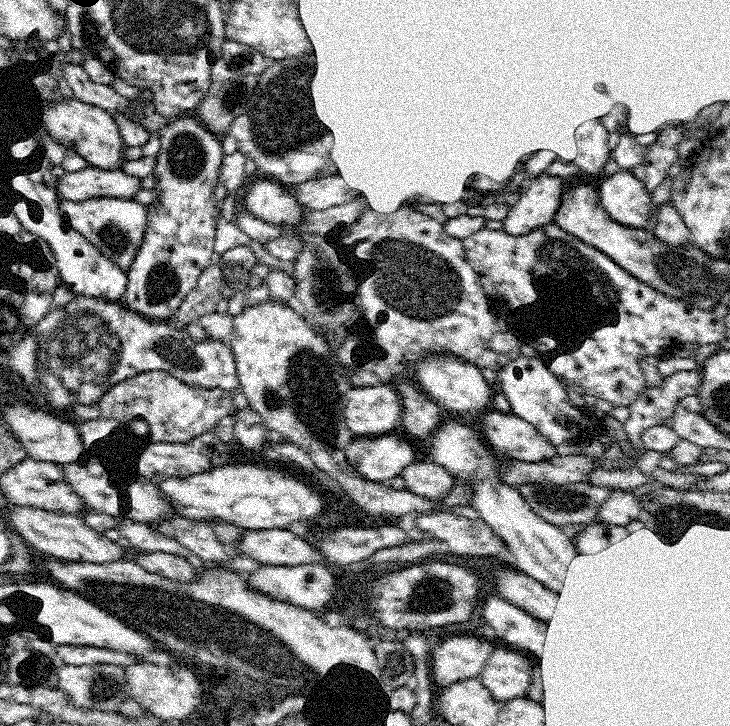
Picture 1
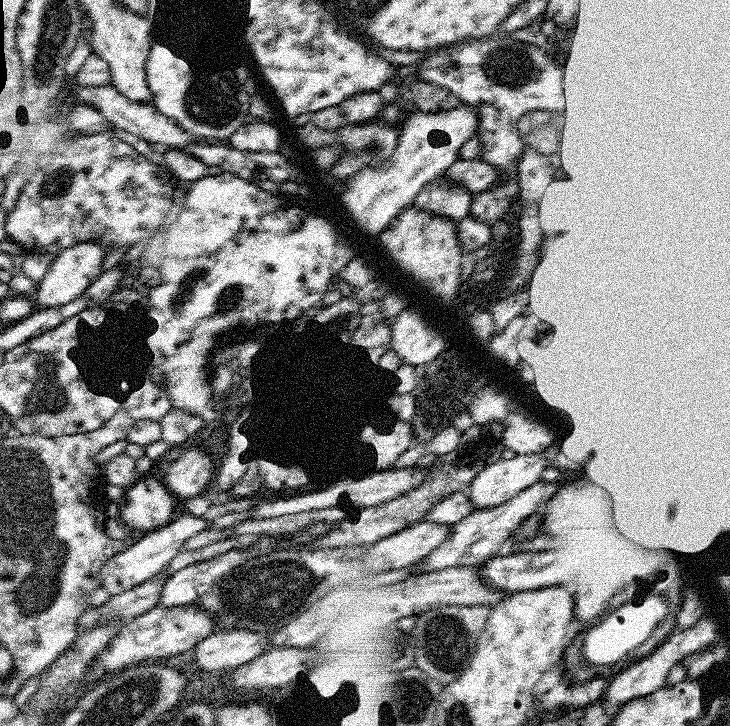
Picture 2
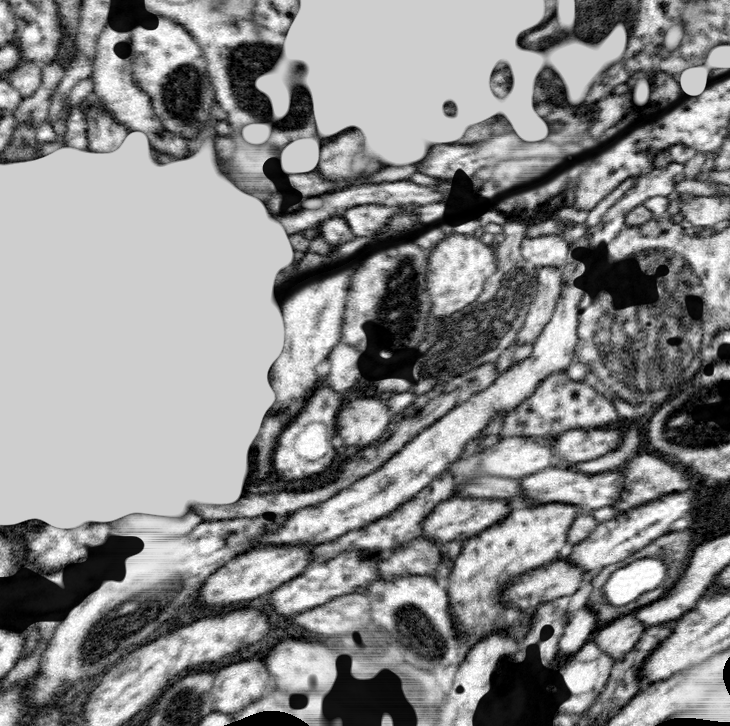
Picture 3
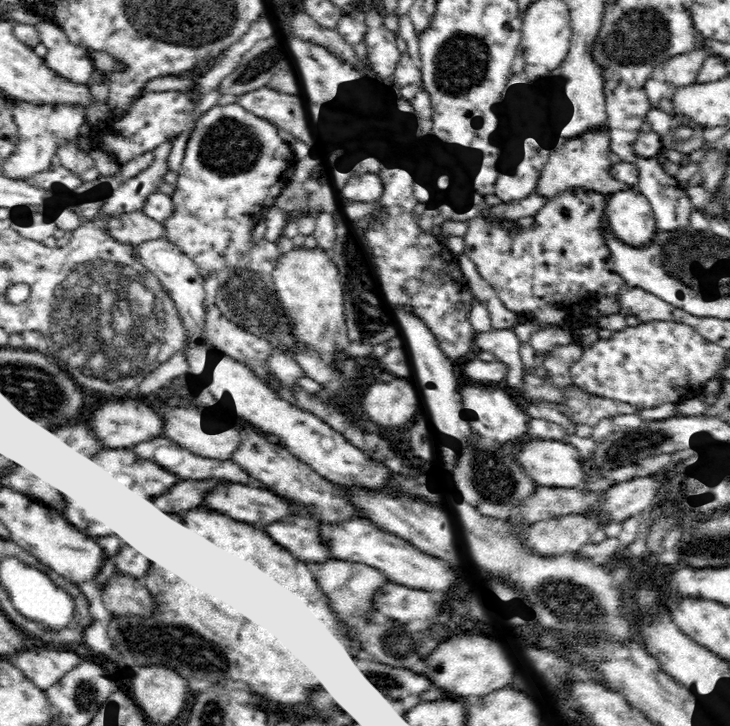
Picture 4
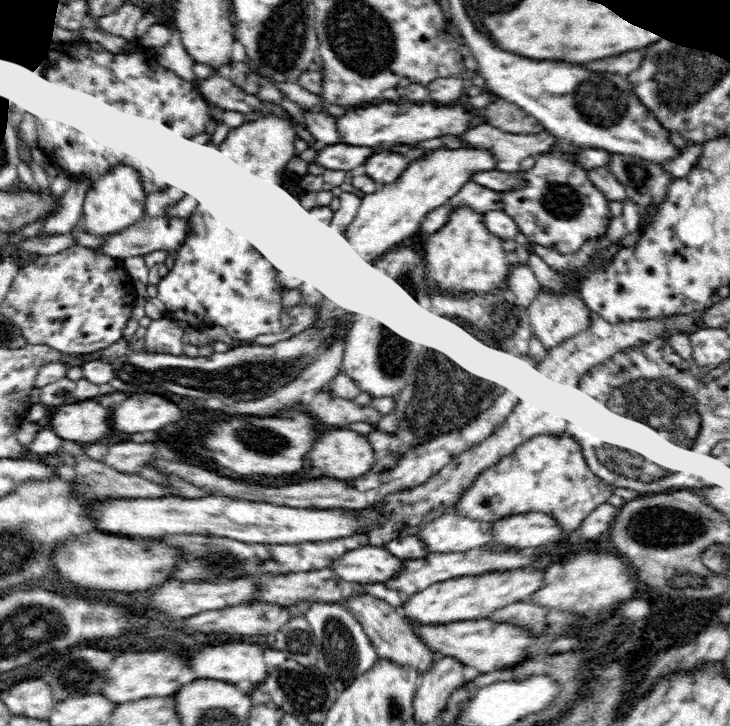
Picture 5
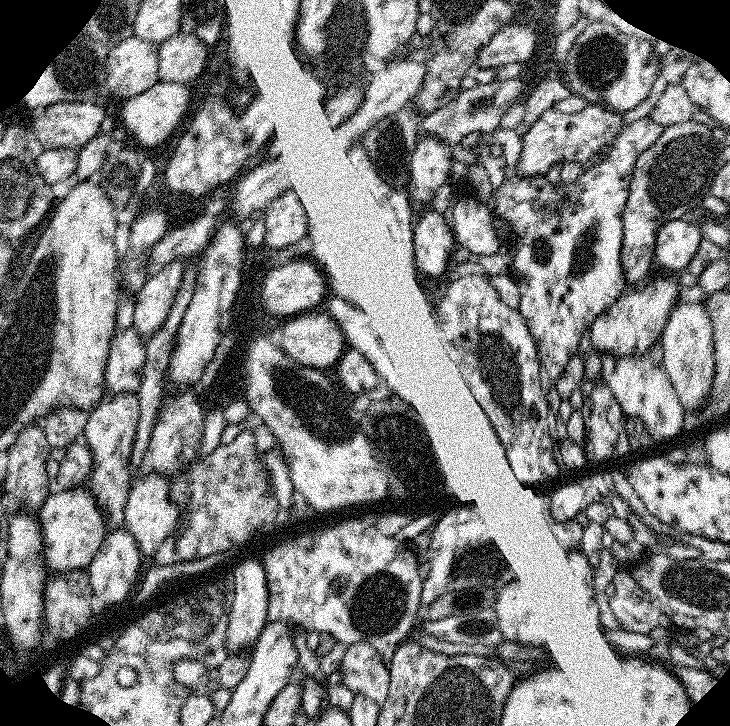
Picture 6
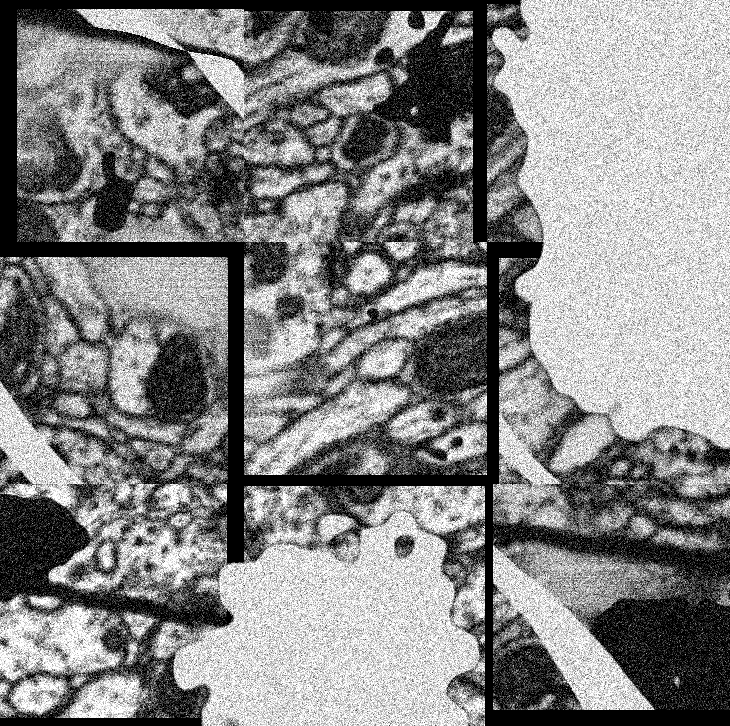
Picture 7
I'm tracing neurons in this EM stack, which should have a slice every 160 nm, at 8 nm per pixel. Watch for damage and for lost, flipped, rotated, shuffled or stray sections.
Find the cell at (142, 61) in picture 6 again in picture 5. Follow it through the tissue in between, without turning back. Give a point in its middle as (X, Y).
(144, 722)

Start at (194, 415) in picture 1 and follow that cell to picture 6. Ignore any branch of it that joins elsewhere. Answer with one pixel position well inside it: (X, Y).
(225, 498)

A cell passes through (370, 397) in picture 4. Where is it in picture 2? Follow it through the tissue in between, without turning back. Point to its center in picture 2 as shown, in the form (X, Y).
(381, 443)

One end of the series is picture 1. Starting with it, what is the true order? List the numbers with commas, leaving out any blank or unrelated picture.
1, 6, 4, 3, 5, 2, 7

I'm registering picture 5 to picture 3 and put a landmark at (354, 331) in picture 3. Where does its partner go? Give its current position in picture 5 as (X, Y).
(349, 354)

